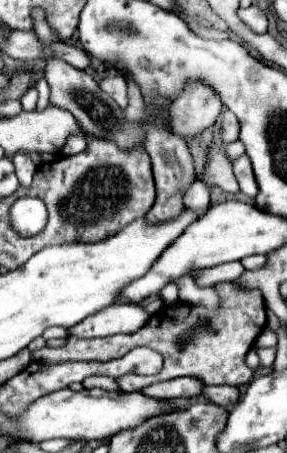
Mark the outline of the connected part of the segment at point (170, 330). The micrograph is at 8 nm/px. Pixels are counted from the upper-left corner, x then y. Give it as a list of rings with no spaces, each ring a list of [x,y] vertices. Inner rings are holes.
[[[219,282],[213,286],[217,296],[221,298],[219,308],[207,310],[203,306],[193,304],[173,304],[163,306],[159,312],[155,312],[143,328],[139,328],[133,334],[119,334],[119,336],[107,336],[107,338],[67,338],[67,344],[63,348],[41,348],[35,350],[33,356],[39,362],[57,364],[61,358],[75,358],[83,362],[107,362],[125,356],[135,346],[147,346],[155,348],[163,354],[165,366],[155,376],[137,376],[137,374],[125,374],[117,378],[115,382],[123,392],[135,392],[143,390],[155,382],[173,380],[179,376],[195,376],[203,380],[205,384],[229,384],[229,386],[241,386],[247,384],[253,378],[253,370],[247,368],[245,356],[253,348],[257,336],[263,332],[267,324],[267,312],[265,312],[265,300],[259,290],[245,290],[233,286],[233,282]]]

